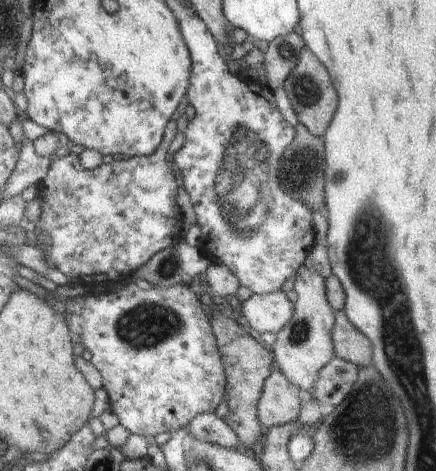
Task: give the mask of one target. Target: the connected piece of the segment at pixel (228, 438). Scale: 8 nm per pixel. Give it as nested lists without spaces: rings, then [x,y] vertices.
[[[216,413],[195,416],[189,423],[187,435],[190,439],[198,438],[206,444],[218,444],[218,446],[228,448],[228,450],[245,451],[244,444],[240,442],[240,438],[234,430]]]

